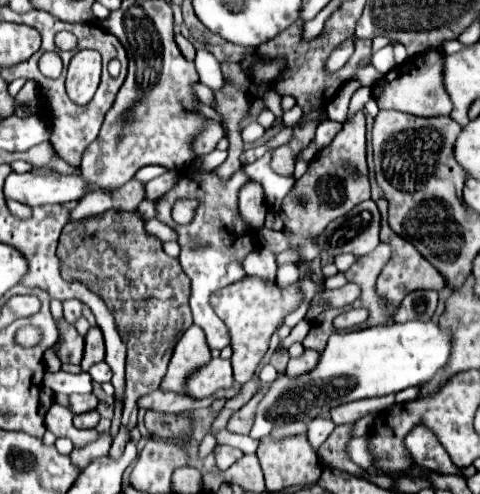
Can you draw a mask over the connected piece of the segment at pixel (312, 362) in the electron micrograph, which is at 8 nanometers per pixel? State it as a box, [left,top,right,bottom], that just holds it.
[287,350,319,376]

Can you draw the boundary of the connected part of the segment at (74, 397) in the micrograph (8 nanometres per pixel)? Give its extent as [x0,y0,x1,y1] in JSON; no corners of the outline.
[69,394,97,414]

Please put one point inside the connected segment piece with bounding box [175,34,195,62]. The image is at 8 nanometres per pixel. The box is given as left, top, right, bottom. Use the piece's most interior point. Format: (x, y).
(185, 46)

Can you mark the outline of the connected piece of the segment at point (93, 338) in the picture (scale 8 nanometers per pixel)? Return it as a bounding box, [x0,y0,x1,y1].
[81,328,105,372]

